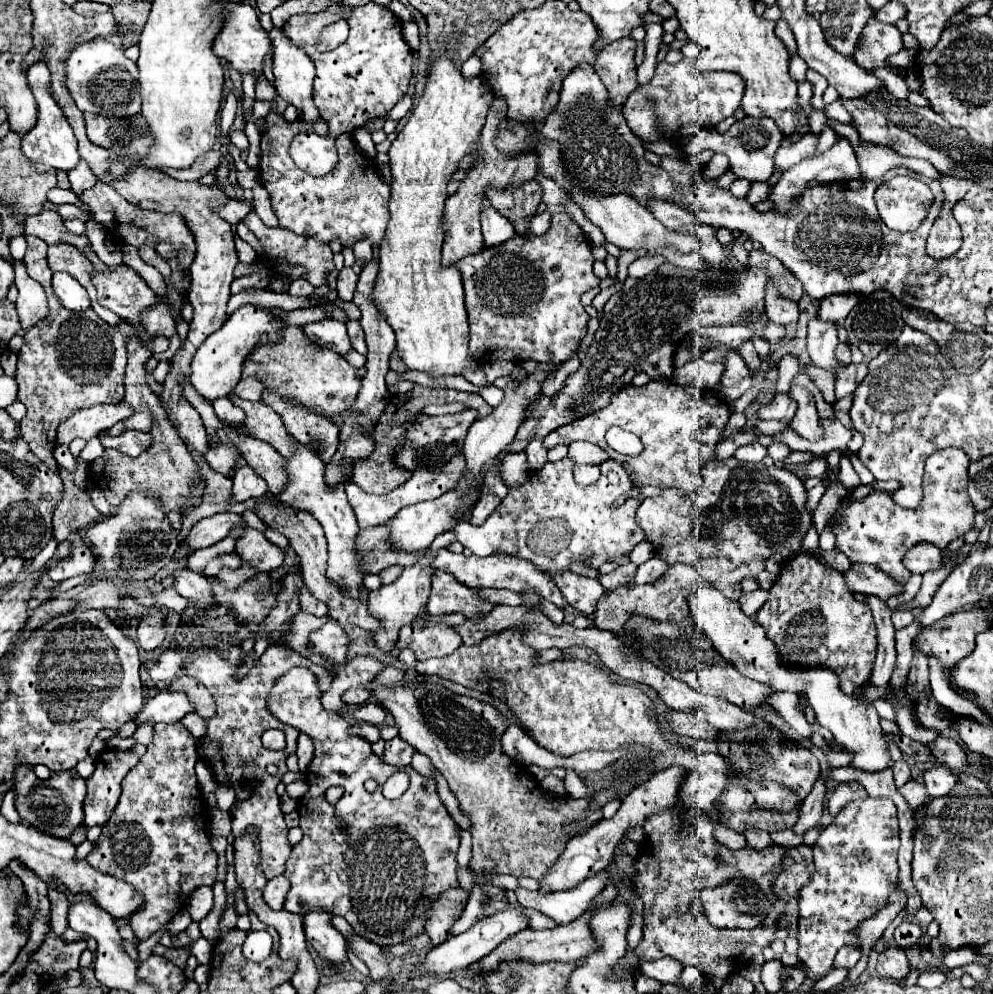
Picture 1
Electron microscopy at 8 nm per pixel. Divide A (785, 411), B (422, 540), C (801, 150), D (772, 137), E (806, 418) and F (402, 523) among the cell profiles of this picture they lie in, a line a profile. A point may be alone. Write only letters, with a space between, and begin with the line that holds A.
A
B F
C
D
E

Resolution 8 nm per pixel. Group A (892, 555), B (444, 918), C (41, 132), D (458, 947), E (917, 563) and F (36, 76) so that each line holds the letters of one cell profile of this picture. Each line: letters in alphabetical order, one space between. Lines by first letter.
A
B
C F
D
E

